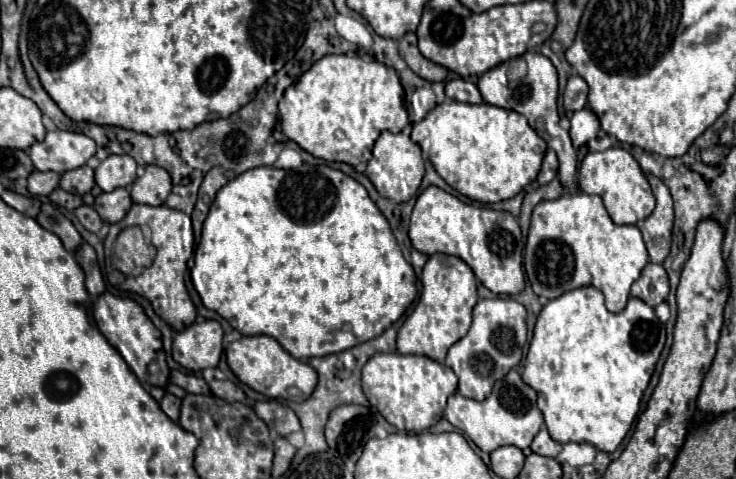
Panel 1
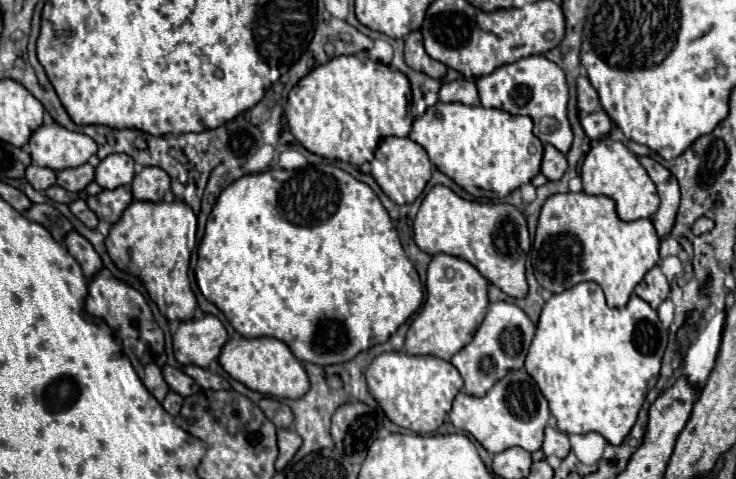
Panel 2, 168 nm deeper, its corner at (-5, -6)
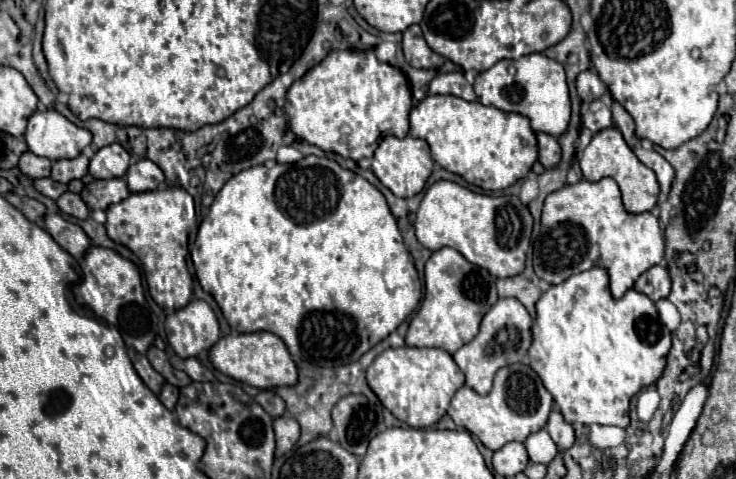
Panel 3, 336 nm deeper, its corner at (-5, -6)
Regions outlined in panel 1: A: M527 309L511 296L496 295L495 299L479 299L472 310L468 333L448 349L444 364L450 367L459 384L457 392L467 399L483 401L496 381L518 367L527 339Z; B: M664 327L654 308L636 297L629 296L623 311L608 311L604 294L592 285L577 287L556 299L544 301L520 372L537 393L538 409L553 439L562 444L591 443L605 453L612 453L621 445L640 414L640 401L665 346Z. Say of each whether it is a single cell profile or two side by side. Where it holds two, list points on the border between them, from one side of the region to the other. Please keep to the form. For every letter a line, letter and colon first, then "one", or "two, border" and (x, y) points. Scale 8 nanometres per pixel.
A: one
B: one

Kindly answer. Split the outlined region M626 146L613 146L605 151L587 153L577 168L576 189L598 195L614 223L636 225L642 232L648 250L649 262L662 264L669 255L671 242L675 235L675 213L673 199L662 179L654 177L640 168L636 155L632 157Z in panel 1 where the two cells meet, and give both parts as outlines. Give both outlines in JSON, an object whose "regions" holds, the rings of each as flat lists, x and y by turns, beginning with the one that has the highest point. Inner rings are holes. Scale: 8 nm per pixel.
{"regions":[[[613,146,605,151,587,153,577,168,576,189,598,195,602,198,605,209,614,223,618,225,636,225,644,221,655,209,655,197,647,176,640,168,636,155,632,157,626,146]],[[645,172,655,197,655,209,652,214,640,221,638,227,648,250,649,262,662,264,669,255,671,242,675,235,675,213,673,199,662,179]]]}

